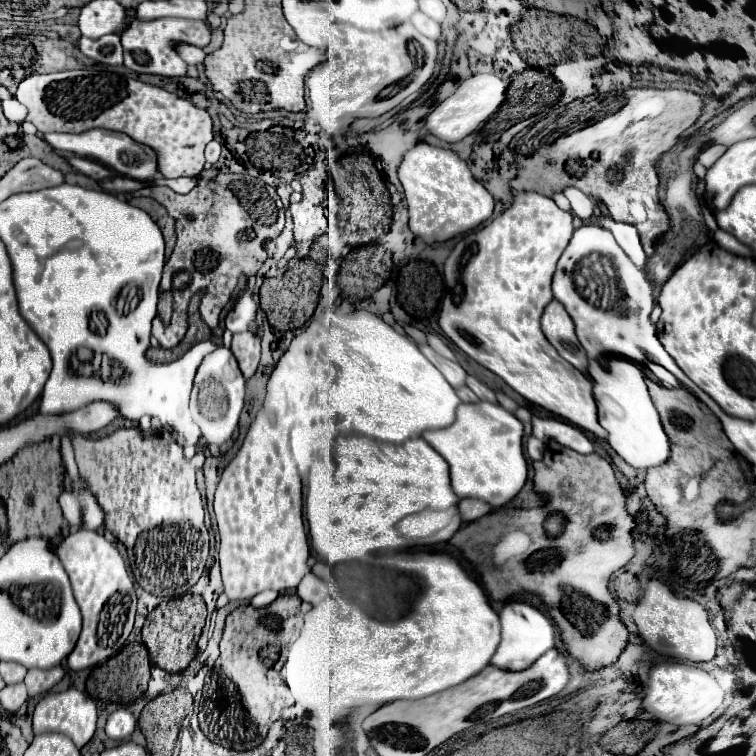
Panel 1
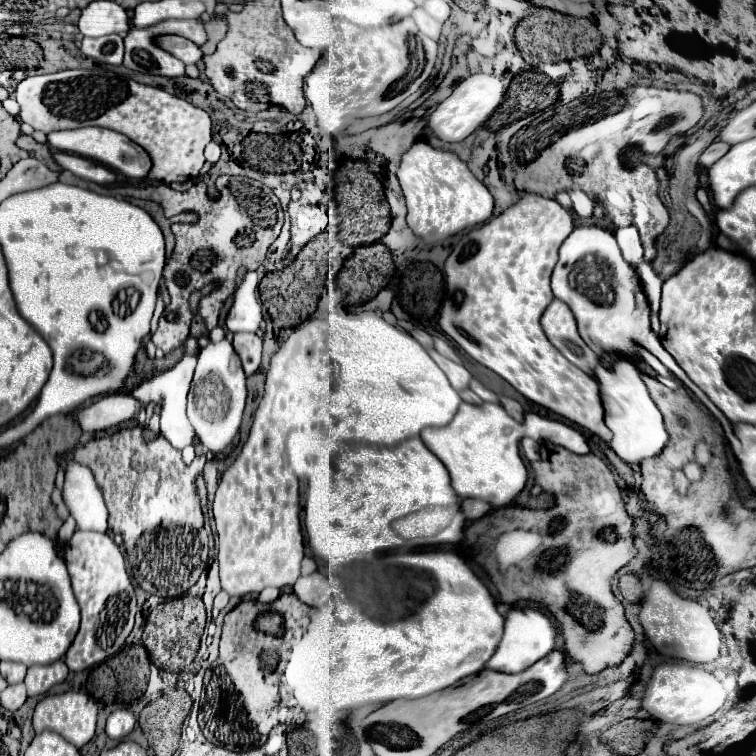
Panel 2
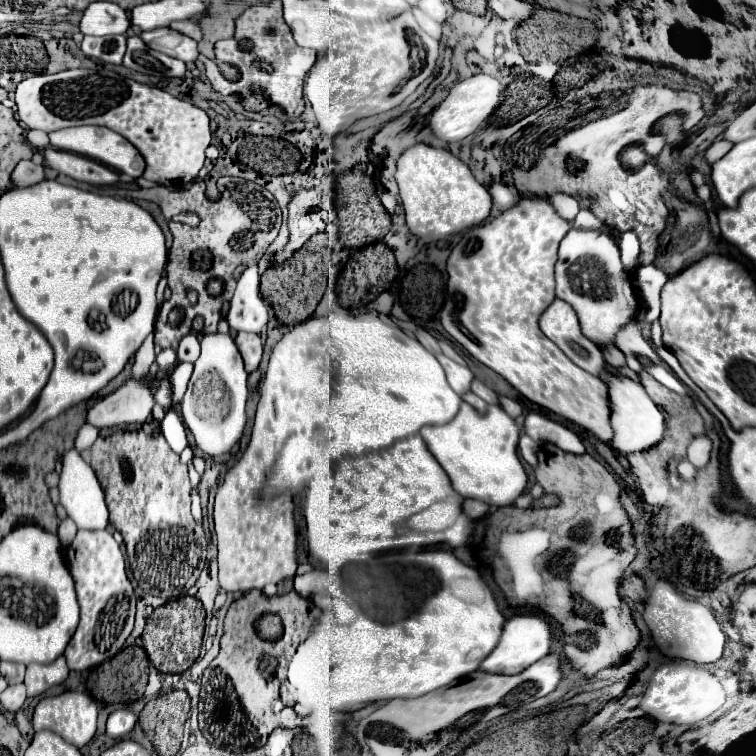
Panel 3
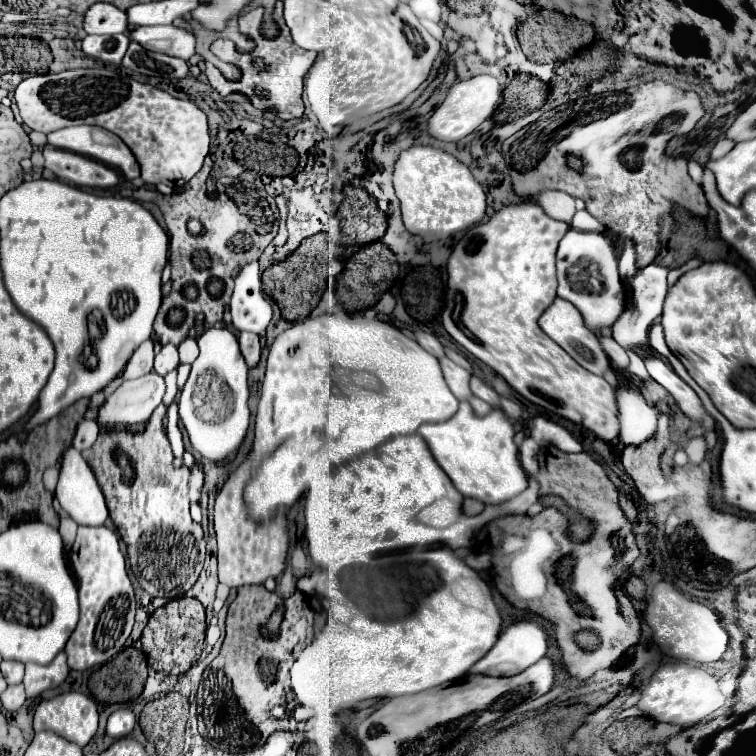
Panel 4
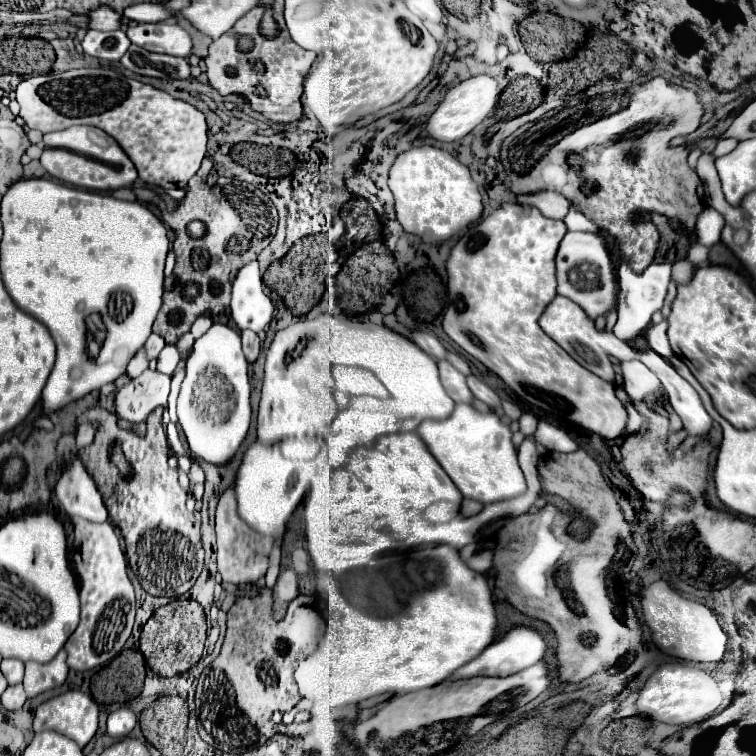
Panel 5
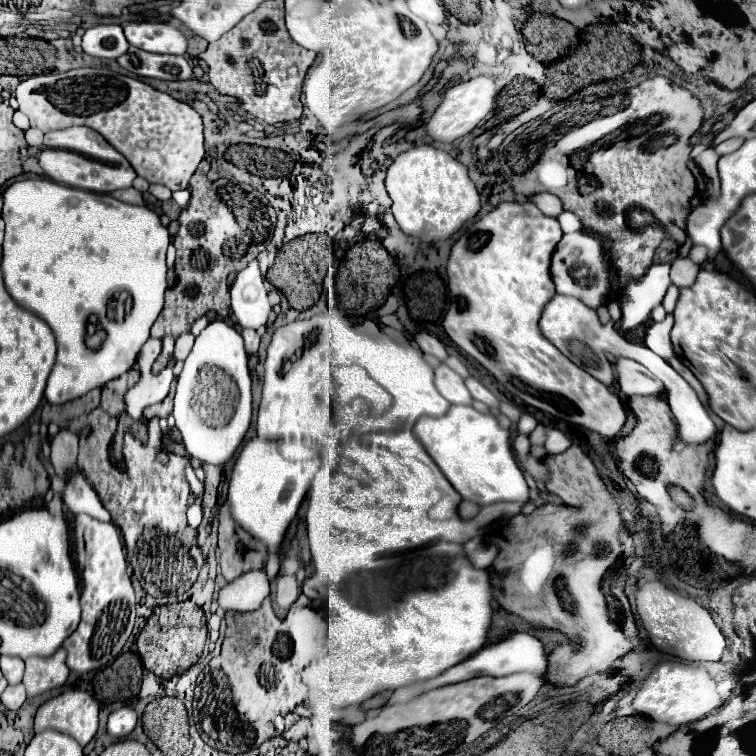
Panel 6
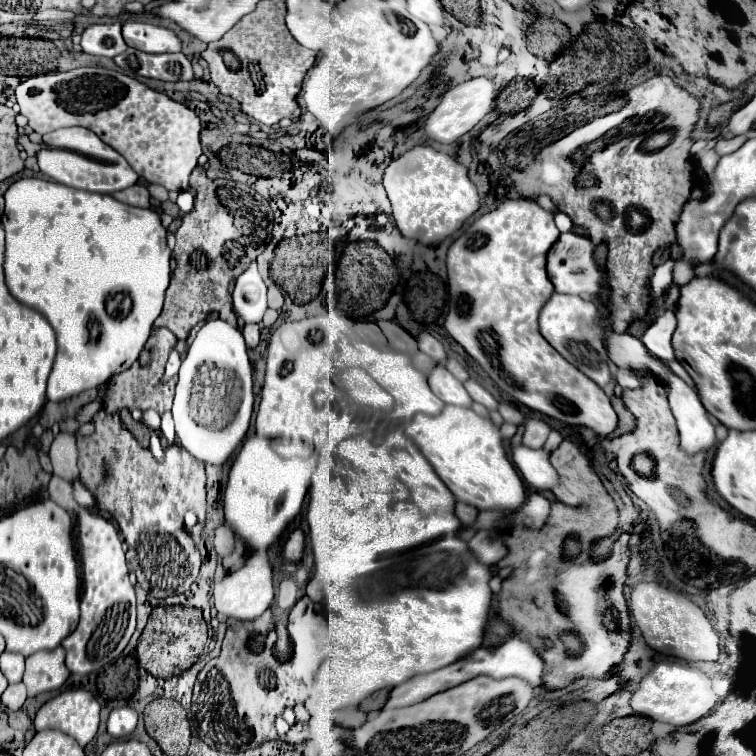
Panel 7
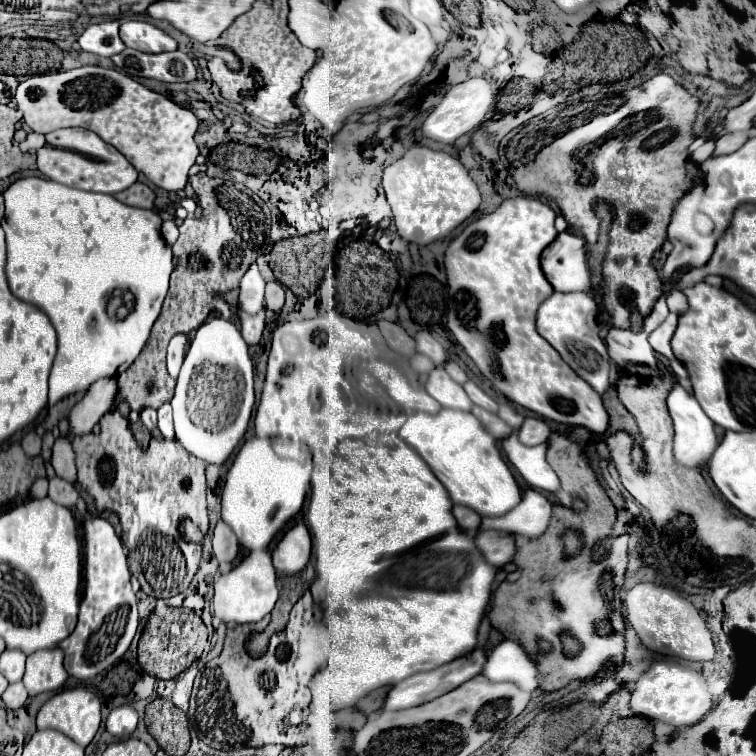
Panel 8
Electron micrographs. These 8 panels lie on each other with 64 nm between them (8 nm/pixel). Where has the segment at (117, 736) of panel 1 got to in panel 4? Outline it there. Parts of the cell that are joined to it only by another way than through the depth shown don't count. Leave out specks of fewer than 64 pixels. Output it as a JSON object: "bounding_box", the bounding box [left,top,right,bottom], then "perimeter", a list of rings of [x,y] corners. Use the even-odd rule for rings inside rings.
{"bounding_box":[106,708,136,738],"perimeter":[[[122,708],[110,714],[108,718],[108,726],[106,726],[106,734],[112,738],[124,738],[132,732],[132,728],[136,726],[136,716],[130,708]]]}

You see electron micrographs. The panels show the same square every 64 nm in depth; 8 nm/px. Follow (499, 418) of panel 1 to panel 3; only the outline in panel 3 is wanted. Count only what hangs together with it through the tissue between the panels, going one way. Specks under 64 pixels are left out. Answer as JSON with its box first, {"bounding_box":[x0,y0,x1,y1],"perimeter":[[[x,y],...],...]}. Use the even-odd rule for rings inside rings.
{"bounding_box":[420,402,526,508],"perimeter":[[[462,402],[456,418],[442,426],[424,426],[420,436],[428,450],[436,456],[440,466],[452,480],[454,490],[464,498],[480,498],[498,508],[512,504],[526,488],[526,472],[518,458],[520,426],[496,404],[488,406],[484,414]]]}

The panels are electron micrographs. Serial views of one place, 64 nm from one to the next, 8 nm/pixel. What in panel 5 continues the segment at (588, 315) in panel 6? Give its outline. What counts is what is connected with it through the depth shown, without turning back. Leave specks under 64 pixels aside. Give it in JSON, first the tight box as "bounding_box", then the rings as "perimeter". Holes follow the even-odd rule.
{"bounding_box":[540,296,614,380],"perimeter":[[[556,296],[550,306],[544,310],[544,314],[540,316],[540,328],[556,342],[560,344],[578,364],[582,364],[586,370],[594,372],[596,376],[604,378],[604,380],[614,380],[614,368],[612,362],[608,358],[608,354],[600,348],[598,344],[598,330],[594,328],[594,322],[586,316],[586,312],[574,304],[572,300],[564,298],[564,296]]]}

